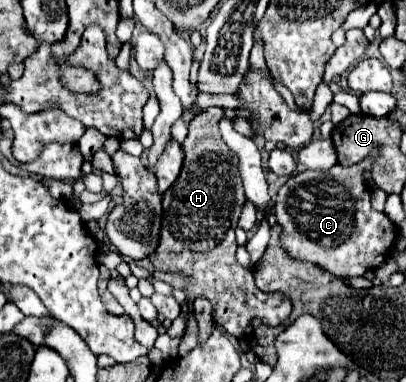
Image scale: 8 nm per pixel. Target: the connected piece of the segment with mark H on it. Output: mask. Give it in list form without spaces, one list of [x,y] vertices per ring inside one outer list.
[[[207,108],[189,124],[189,136],[183,142],[183,150],[185,150],[183,170],[175,180],[175,184],[163,194],[161,240],[159,240],[159,248],[155,250],[155,254],[149,256],[149,260],[161,272],[179,272],[191,278],[193,282],[185,286],[187,300],[205,296],[213,306],[215,324],[225,328],[235,338],[241,338],[243,330],[247,328],[247,322],[255,316],[261,318],[267,326],[279,326],[291,314],[291,300],[280,292],[261,292],[253,282],[253,274],[235,260],[235,248],[237,248],[235,228],[241,214],[241,206],[245,202],[245,192],[237,168],[239,158],[227,148],[227,144],[219,134],[221,118],[223,118],[223,108]]]

